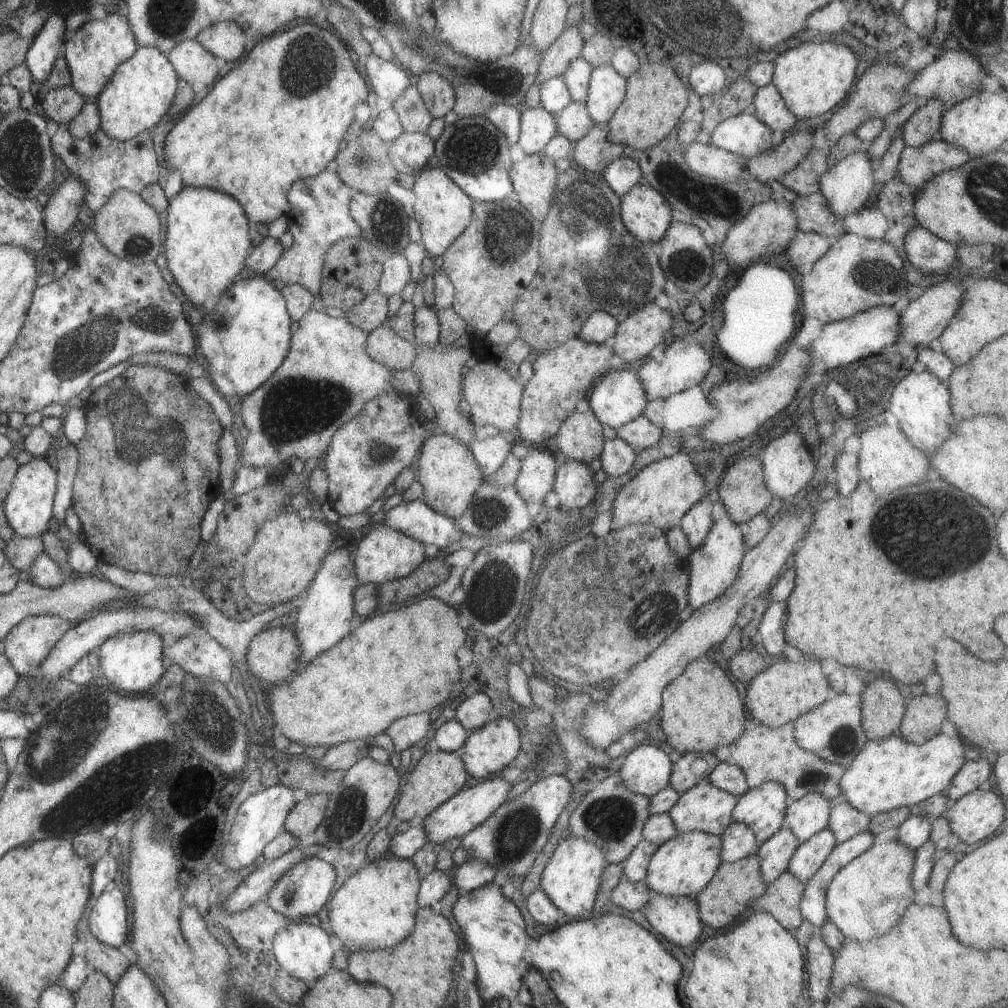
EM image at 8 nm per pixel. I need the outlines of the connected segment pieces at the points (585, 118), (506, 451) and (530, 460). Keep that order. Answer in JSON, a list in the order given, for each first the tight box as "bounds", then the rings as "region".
[{"bounds":[555,101,594,144],"region":[[[571,101],[564,110],[555,116],[557,134],[566,136],[573,144],[584,138],[594,127],[585,104]]]},{"bounds":[470,433,514,479],"region":[[[500,433],[498,436],[484,438],[484,440],[474,440],[470,444],[470,452],[485,479],[490,474],[494,474],[511,454],[513,441],[514,437]]]},{"bounds":[515,448,556,503],"region":[[[549,448],[540,452],[532,451],[521,461],[520,474],[515,481],[518,495],[528,503],[544,502],[544,498],[553,492],[556,464]]]}]

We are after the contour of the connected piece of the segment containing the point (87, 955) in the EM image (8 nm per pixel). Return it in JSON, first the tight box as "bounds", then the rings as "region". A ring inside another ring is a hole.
{"bounds":[77,910,130,984],"region":[[[89,910],[80,918],[77,928],[77,940],[84,944],[84,958],[88,966],[102,972],[112,984],[116,984],[120,978],[124,978],[124,972],[128,972],[130,961],[119,949],[108,947],[96,940],[88,930],[87,916]]]}

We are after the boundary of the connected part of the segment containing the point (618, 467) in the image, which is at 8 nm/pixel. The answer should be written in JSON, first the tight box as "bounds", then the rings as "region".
{"bounds":[599,437,638,477],"region":[[[616,437],[614,440],[605,440],[599,459],[607,477],[618,477],[630,472],[636,456],[638,451],[632,448],[632,444]]]}

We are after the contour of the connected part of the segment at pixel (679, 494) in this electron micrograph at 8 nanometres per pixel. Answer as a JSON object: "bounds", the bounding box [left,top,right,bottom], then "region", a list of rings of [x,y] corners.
{"bounds":[611,453,708,533],"region":[[[679,453],[662,458],[648,464],[630,482],[620,488],[611,508],[614,516],[612,529],[617,530],[630,524],[649,523],[666,533],[666,530],[672,526],[679,526],[682,518],[700,500],[707,498],[708,492],[708,484],[702,474],[696,470],[696,464],[691,462],[690,456]]]}

